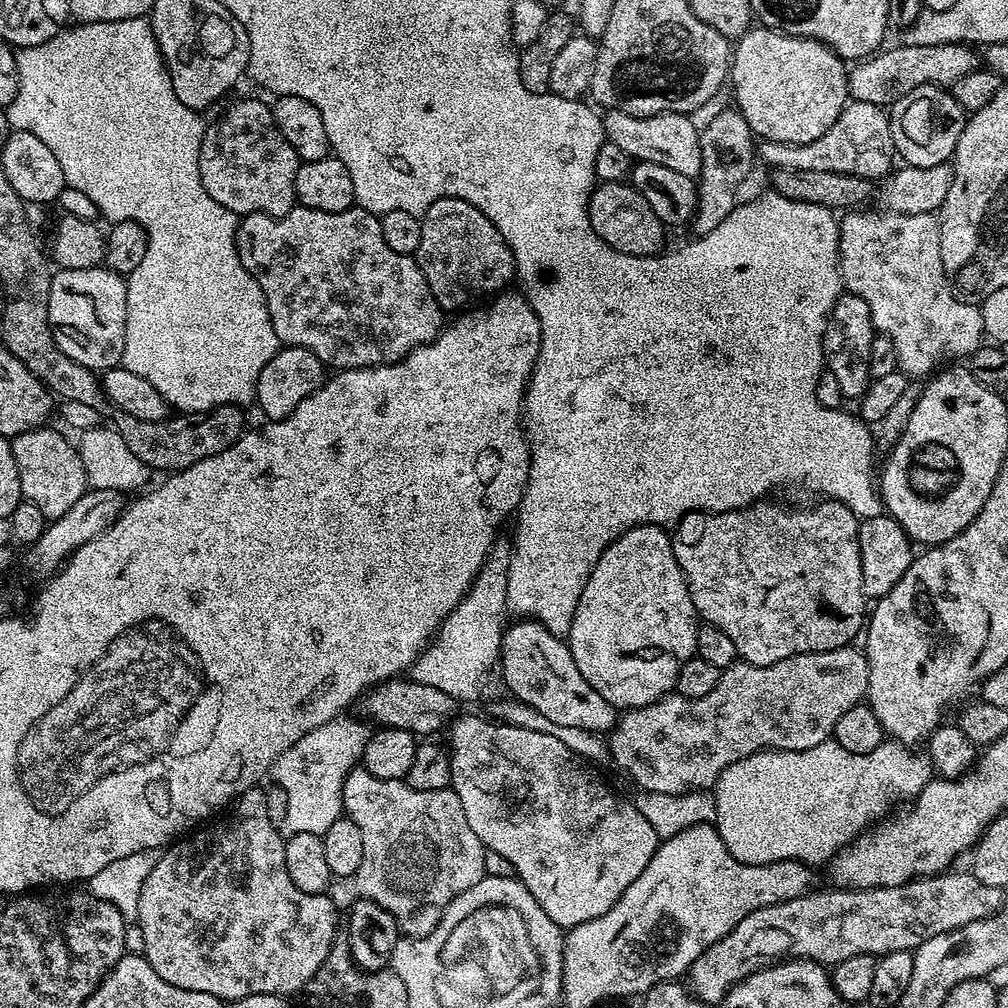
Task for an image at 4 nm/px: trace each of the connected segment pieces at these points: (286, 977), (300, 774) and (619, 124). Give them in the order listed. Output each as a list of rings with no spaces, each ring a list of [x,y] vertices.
[[[260,786],[246,790],[241,796],[236,797],[231,807],[219,818],[197,827],[191,834],[167,845],[160,852],[158,866],[150,870],[150,875],[142,885],[142,898],[138,898],[138,914],[135,919],[142,930],[142,938],[146,938],[143,957],[150,962],[150,966],[154,966],[154,974],[158,974],[158,978],[166,978],[170,986],[186,988],[190,992],[214,994],[219,1000],[225,1002],[241,1000],[250,994],[270,994],[288,998],[291,997],[291,992],[299,993],[308,985],[310,978],[318,974],[318,966],[326,962],[326,954],[330,954],[332,944],[338,939],[336,904],[331,900],[331,895],[308,896],[302,890],[298,890],[294,882],[290,882],[290,874],[286,874],[286,858],[284,857],[285,837],[281,829],[272,824],[270,816],[266,814],[264,794],[265,789]]]
[[[341,714],[335,720],[310,730],[310,734],[302,734],[294,746],[272,763],[271,779],[276,779],[273,780],[275,787],[286,794],[286,818],[282,825],[285,833],[323,836],[336,820],[341,819],[344,783],[363,757],[370,735],[369,725],[360,720],[351,720],[348,714]]]
[[[609,111],[603,117],[604,134],[607,143],[626,150],[633,161],[658,162],[678,174],[699,177],[702,158],[700,157],[700,134],[698,124],[691,115],[683,112],[663,112],[653,116],[631,116],[625,112]]]

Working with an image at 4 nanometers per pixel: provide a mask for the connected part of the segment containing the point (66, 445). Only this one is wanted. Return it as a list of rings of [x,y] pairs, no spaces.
[[[52,426],[23,432],[11,437],[11,442],[22,478],[24,499],[34,502],[34,506],[42,510],[45,521],[51,522],[62,517],[90,488],[79,447],[73,441],[71,444],[62,433],[55,432]]]

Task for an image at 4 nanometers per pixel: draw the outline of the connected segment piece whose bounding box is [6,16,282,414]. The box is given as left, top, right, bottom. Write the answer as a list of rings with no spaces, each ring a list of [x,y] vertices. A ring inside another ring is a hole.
[[[139,16],[138,18],[122,18],[121,20],[111,20],[110,22],[90,22],[89,24],[77,24],[75,26],[65,27],[57,36],[50,38],[46,42],[42,42],[36,46],[30,46],[29,48],[19,49],[19,51],[16,52],[16,65],[18,66],[18,90],[14,94],[12,101],[8,103],[6,109],[8,121],[12,129],[18,132],[34,134],[34,138],[42,138],[42,142],[46,142],[46,146],[50,146],[50,151],[53,152],[54,158],[58,158],[58,166],[62,166],[65,185],[74,190],[82,190],[82,194],[88,195],[90,202],[94,202],[97,213],[99,213],[101,217],[105,216],[108,222],[126,222],[127,220],[133,220],[143,226],[144,232],[148,235],[146,256],[142,258],[142,263],[126,278],[128,281],[128,293],[126,294],[126,338],[124,339],[123,367],[134,370],[134,374],[139,374],[141,378],[146,378],[146,382],[150,382],[150,386],[154,386],[154,390],[158,390],[158,394],[162,394],[162,398],[168,405],[180,414],[185,412],[208,412],[212,408],[217,408],[223,404],[248,406],[249,403],[251,405],[256,398],[258,374],[262,374],[262,366],[266,366],[266,362],[270,362],[270,358],[274,358],[274,354],[280,351],[282,345],[278,334],[274,334],[274,326],[270,322],[270,310],[266,306],[266,298],[262,294],[262,286],[258,286],[258,282],[245,270],[242,266],[242,262],[238,258],[238,250],[236,249],[236,226],[238,217],[236,213],[226,210],[226,206],[218,206],[218,202],[214,202],[214,198],[210,198],[210,194],[206,194],[206,186],[202,186],[202,174],[198,170],[198,154],[202,146],[202,138],[204,137],[206,124],[205,121],[200,121],[201,113],[197,111],[197,109],[191,108],[190,106],[182,106],[182,102],[178,102],[178,94],[174,94],[174,90],[172,89],[168,67],[164,65],[160,47],[154,38],[151,19]]]

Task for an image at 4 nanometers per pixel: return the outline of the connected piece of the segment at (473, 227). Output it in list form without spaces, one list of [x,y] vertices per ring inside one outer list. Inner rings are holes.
[[[458,198],[436,200],[434,206],[425,210],[420,225],[422,242],[418,242],[414,259],[441,309],[463,309],[473,302],[503,293],[511,285],[508,284],[511,280],[513,283],[516,259],[506,238],[502,238],[494,222],[490,222],[482,210],[470,206],[470,202]]]

